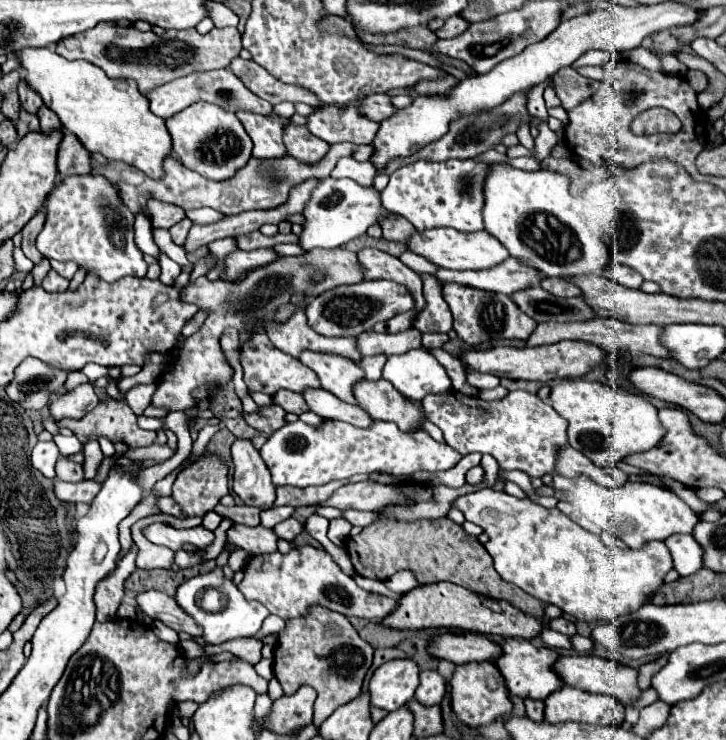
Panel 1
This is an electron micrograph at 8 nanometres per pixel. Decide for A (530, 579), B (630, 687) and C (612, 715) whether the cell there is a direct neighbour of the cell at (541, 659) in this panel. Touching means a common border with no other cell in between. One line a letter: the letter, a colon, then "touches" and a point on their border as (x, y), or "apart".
A: apart
B: touches (557, 671)
C: touches (555, 691)

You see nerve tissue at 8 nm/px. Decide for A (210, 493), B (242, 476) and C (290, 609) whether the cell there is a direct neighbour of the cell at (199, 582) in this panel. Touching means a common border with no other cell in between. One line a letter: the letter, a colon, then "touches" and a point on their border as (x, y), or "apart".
A: apart
B: apart
C: touches (252, 600)

